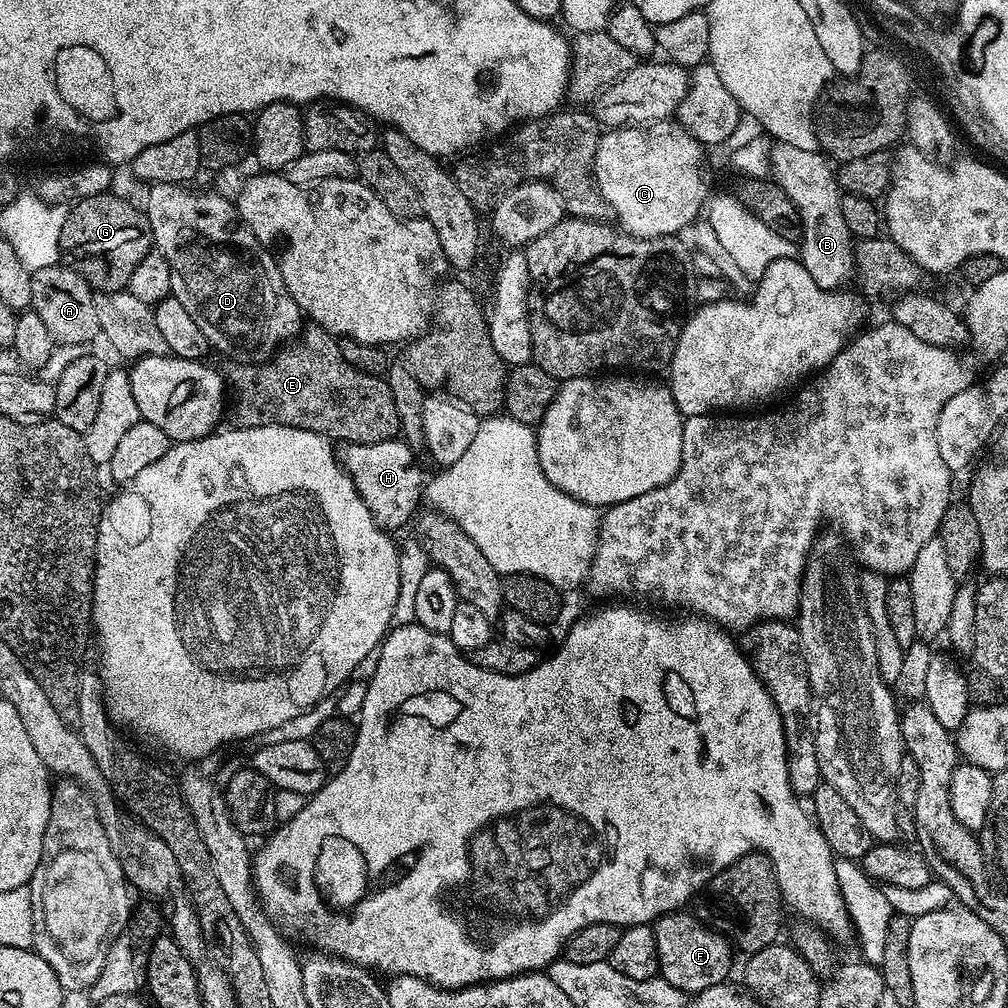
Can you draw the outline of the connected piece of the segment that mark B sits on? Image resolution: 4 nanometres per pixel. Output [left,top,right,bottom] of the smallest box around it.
[770,142,854,290]

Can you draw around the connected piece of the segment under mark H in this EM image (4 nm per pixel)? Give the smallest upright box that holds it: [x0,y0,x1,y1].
[338,438,426,528]

